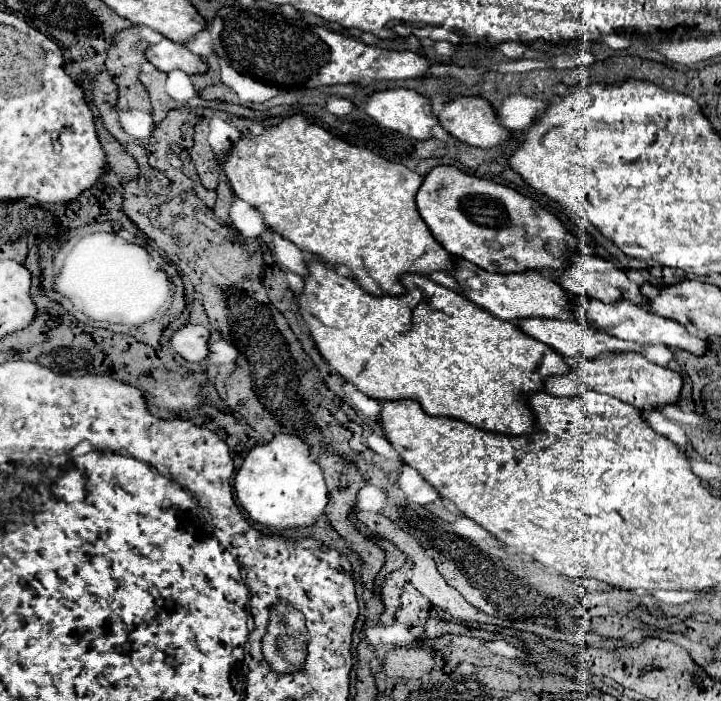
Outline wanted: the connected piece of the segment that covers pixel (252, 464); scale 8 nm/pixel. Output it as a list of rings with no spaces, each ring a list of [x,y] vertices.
[[[283,433],[247,453],[239,471],[235,473],[235,495],[239,507],[251,521],[273,533],[309,529],[319,521],[327,507],[327,487],[321,467],[309,459],[309,449],[303,439]]]

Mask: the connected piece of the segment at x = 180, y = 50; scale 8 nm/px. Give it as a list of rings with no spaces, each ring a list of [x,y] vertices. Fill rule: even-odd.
[[[161,39],[159,43],[149,45],[145,49],[145,57],[159,71],[181,69],[187,75],[195,75],[195,73],[205,73],[207,71],[207,65],[199,59],[199,55],[193,55],[191,51],[187,51],[181,45],[175,45],[169,39]]]

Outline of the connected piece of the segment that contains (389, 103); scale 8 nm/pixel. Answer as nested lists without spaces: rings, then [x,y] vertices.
[[[397,87],[397,89],[385,89],[385,91],[375,91],[365,97],[365,113],[373,117],[381,127],[399,131],[401,135],[413,137],[413,139],[429,139],[431,129],[437,125],[435,113],[431,109],[431,103],[427,97],[419,95],[413,89]]]

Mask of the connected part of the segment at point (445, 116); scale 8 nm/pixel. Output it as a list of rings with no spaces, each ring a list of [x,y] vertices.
[[[451,97],[437,119],[447,133],[467,145],[489,149],[509,137],[509,131],[495,121],[493,107],[481,97]]]

